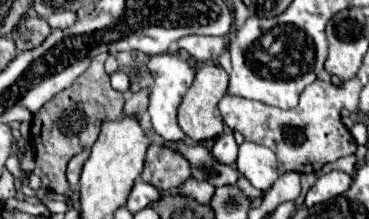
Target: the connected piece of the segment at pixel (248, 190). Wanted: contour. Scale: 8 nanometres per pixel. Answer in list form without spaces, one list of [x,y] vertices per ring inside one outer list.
[[[243,176],[239,177],[238,181],[236,182],[236,185],[239,187],[239,189],[246,193],[250,198],[256,198],[256,197],[263,197],[266,195],[267,191],[262,191],[254,188],[250,182]]]

